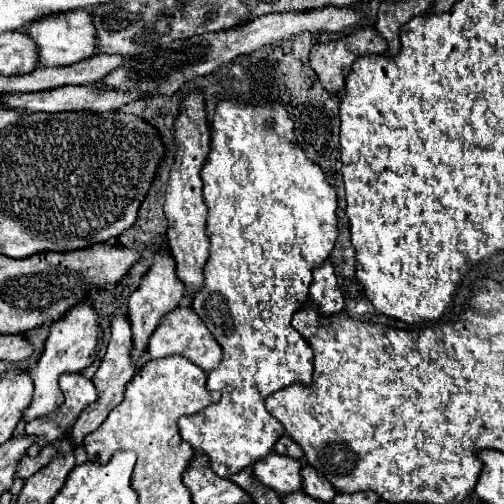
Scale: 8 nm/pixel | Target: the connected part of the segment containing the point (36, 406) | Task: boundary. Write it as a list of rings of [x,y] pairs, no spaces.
[[[86,301],[76,305],[76,309],[68,309],[60,321],[54,321],[50,325],[50,335],[44,341],[44,351],[36,363],[36,367],[30,371],[30,377],[34,381],[34,397],[30,407],[24,411],[24,421],[32,421],[36,417],[44,417],[52,413],[58,405],[62,405],[62,391],[58,387],[58,377],[64,371],[78,373],[84,367],[90,367],[92,361],[96,359],[96,345],[98,345],[98,327],[100,319],[94,307]]]

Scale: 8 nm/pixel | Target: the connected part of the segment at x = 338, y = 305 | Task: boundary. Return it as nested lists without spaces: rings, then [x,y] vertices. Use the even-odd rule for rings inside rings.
[[[326,261],[322,267],[312,269],[312,285],[310,285],[310,301],[320,307],[324,315],[340,313],[344,309],[344,297],[338,289],[336,275],[332,263]]]

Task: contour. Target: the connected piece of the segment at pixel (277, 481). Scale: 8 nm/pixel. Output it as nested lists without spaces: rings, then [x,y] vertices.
[[[270,453],[268,457],[264,457],[264,461],[256,461],[256,465],[252,465],[252,471],[260,483],[278,491],[278,495],[288,495],[302,491],[300,467],[302,465],[296,459]]]

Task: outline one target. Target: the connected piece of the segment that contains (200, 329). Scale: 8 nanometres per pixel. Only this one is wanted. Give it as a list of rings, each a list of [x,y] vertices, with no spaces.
[[[178,305],[176,309],[172,309],[170,313],[162,317],[162,321],[158,323],[158,327],[154,329],[148,341],[148,353],[150,353],[150,359],[162,359],[172,353],[178,353],[188,357],[192,363],[196,363],[204,371],[212,371],[222,361],[220,345],[216,343],[212,333],[208,333],[208,327],[200,321],[200,317],[196,317],[190,305]]]

